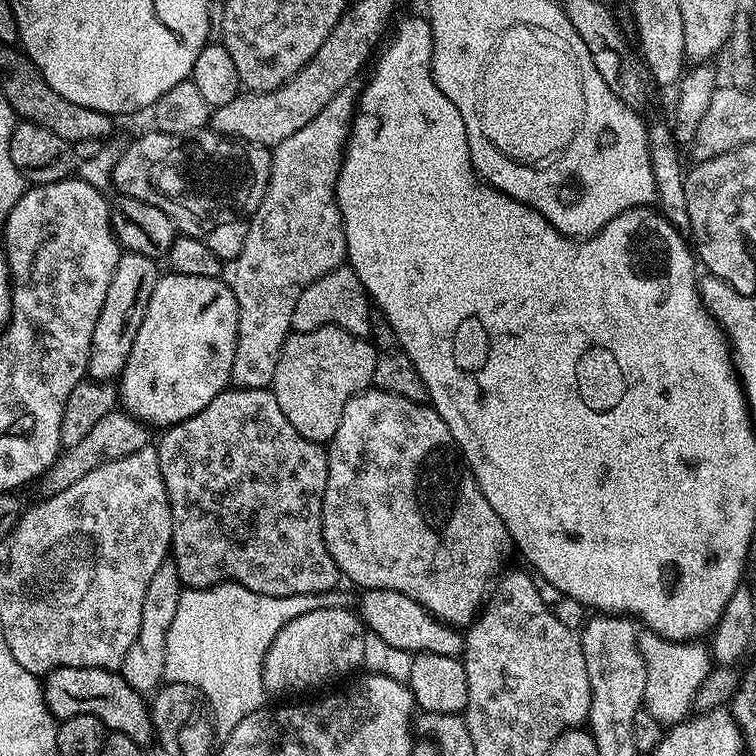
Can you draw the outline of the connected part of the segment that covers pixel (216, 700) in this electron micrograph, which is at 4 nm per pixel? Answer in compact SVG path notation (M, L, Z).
M219 584L214 588L190 588L181 591L178 614L166 636L164 679L169 684L194 686L208 699L215 723L231 730L242 718L265 707L264 659L275 638L286 625L318 607L316 596L263 596L246 590L241 584Z

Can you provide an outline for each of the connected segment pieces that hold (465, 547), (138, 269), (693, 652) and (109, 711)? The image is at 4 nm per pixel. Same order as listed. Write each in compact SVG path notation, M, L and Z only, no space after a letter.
M365 390L346 404L342 422L338 426L336 436L327 445L326 451L328 454L328 495L324 497L324 541L326 548L330 550L330 558L334 558L334 562L340 568L341 577L348 579L349 576L360 587L360 590L381 588L384 591L406 594L406 598L418 602L418 606L425 608L443 624L471 625L485 603L490 585L501 571L500 563L504 560L506 533L502 518L498 518L490 502L486 502L475 474L468 469L459 446L452 443L450 430L446 422L442 422L442 418L436 413L436 409L428 404L415 404L406 398L398 398L389 392Z
M124 252L114 272L98 326L94 328L92 350L88 359L88 376L96 382L112 382L123 373L128 359L135 348L138 330L146 318L150 298L162 275L161 265L142 254Z
M655 634L640 637L640 653L646 662L648 689L644 695L643 707L658 722L665 726L681 724L689 719L688 712L697 703L708 673L713 671L714 661L711 651L703 648L700 642L681 642L679 640L661 640Z
M56 668L43 681L44 701L57 721L93 716L104 723L109 733L121 732L138 745L153 739L149 705L141 693L124 681L119 671L106 668Z

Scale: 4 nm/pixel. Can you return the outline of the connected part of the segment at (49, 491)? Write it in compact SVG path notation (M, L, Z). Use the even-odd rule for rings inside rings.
M123 410L111 412L106 418L102 418L102 422L98 422L98 426L94 426L94 430L90 430L86 438L82 438L78 446L61 451L55 463L40 477L38 487L48 496L56 496L62 490L70 490L70 486L86 478L90 470L98 470L98 466L106 466L106 462L126 458L149 447L148 432L150 432L149 425L137 422L127 412Z

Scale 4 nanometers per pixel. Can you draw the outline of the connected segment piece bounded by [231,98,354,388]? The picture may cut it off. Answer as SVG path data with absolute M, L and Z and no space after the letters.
M345 98L331 100L298 134L294 134L272 152L272 178L268 193L250 220L246 246L234 262L236 280L231 281L232 293L240 307L238 346L232 367L232 380L238 388L268 388L271 385L280 351L293 335L292 315L298 300L315 280L320 280L345 263L348 255L344 220L340 216L337 184L345 164L346 145L354 121L354 104Z

